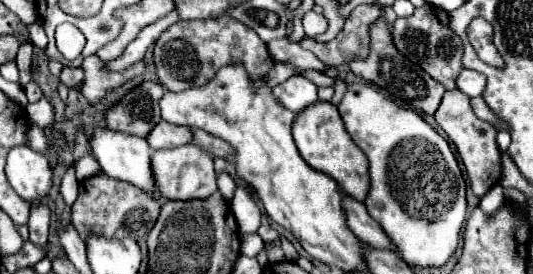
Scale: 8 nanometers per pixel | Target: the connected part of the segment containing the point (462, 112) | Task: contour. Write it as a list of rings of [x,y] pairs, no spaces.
[[[445,91],[443,101],[435,113],[435,119],[437,119],[439,127],[447,133],[447,137],[455,143],[459,157],[467,169],[473,193],[477,197],[483,197],[495,185],[495,181],[499,183],[499,179],[501,179],[501,151],[497,147],[497,129],[493,125],[481,121],[473,113],[473,109],[469,105],[469,97],[463,95],[461,91]]]

